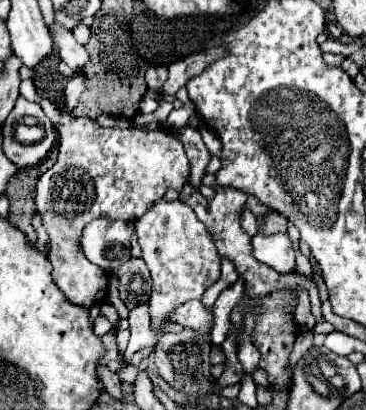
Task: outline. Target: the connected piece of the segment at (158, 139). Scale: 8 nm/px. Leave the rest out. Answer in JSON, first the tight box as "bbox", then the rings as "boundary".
{"bbox":[21,80,189,308],"boundary":[[[21,80],[21,96],[25,100],[37,102],[47,118],[53,122],[55,130],[59,132],[59,156],[57,162],[39,176],[35,184],[35,210],[41,214],[43,226],[47,230],[49,242],[47,242],[47,260],[53,266],[51,278],[57,284],[57,288],[65,294],[67,302],[83,308],[99,306],[107,298],[107,286],[109,286],[109,274],[99,268],[97,264],[91,264],[87,256],[81,250],[81,234],[83,228],[95,220],[95,218],[108,218],[109,220],[137,220],[143,216],[159,198],[163,198],[167,188],[181,190],[189,176],[189,160],[185,156],[181,140],[171,130],[157,128],[157,130],[141,130],[141,128],[103,128],[97,120],[89,116],[71,116],[69,112],[63,112],[53,102],[41,98],[35,90],[33,80]]]}

